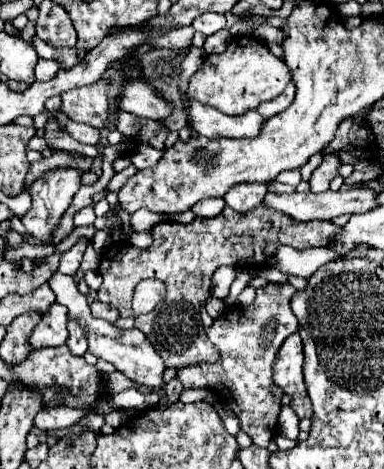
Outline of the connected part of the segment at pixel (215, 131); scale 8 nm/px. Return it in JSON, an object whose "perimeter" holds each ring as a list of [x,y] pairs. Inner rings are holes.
{"perimeter":[[[188,99],[186,113],[188,113],[190,129],[208,139],[256,137],[264,123],[264,117],[256,109],[250,113],[244,113],[244,115],[238,115],[238,117],[230,117],[210,105],[204,105],[204,103],[192,101],[192,99]]]}

